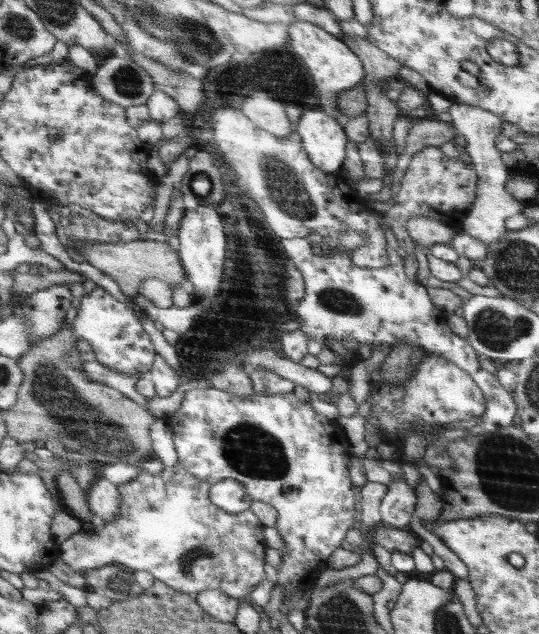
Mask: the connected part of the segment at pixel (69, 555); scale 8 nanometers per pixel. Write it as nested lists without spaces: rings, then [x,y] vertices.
[[[175,463],[173,466],[164,466],[162,471],[153,475],[150,472],[140,469],[137,477],[128,483],[118,486],[118,492],[120,495],[119,511],[118,516],[112,521],[103,524],[99,527],[99,523],[95,526],[89,522],[82,522],[82,528],[73,534],[70,538],[67,538],[63,543],[61,543],[62,548],[62,559],[71,566],[71,569],[77,571],[83,575],[86,571],[90,569],[97,569],[105,565],[117,564],[125,568],[129,568],[132,571],[147,571],[153,575],[156,580],[162,581],[163,583],[169,585],[173,589],[180,591],[181,593],[186,593],[192,598],[198,596],[198,593],[202,591],[207,591],[208,589],[218,589],[223,593],[226,593],[229,597],[240,598],[242,600],[247,600],[250,591],[259,585],[259,582],[265,577],[265,551],[267,551],[267,544],[265,542],[265,536],[263,536],[263,529],[265,525],[261,523],[261,520],[250,510],[239,513],[229,513],[223,511],[220,507],[217,507],[214,503],[211,503],[209,497],[210,485],[206,481],[198,480],[195,476],[192,476],[183,465],[180,463]]]

